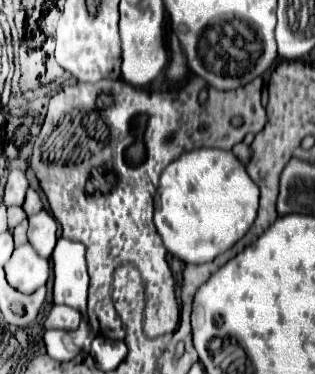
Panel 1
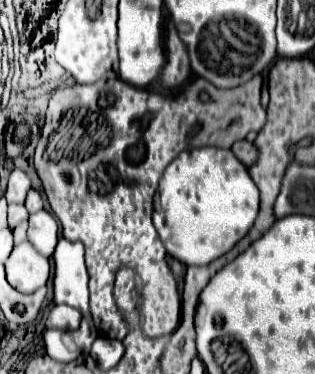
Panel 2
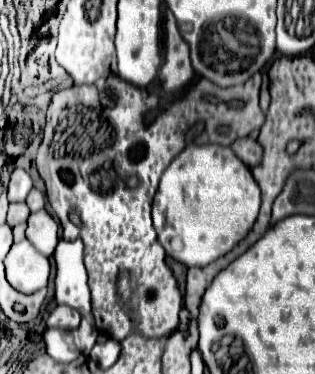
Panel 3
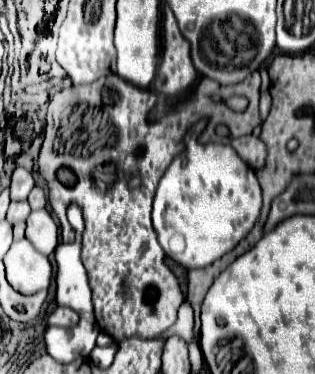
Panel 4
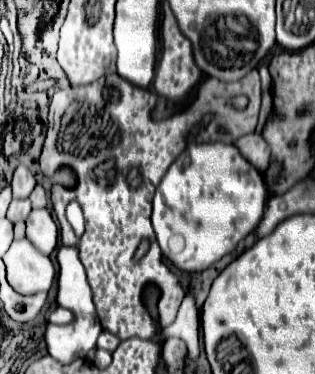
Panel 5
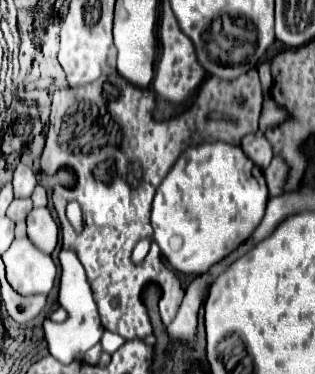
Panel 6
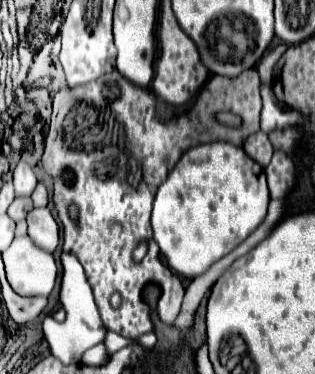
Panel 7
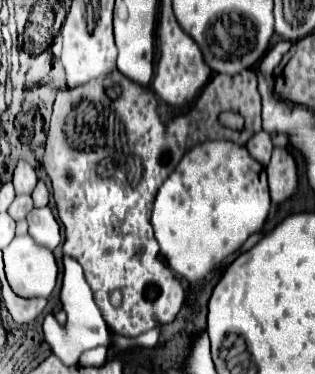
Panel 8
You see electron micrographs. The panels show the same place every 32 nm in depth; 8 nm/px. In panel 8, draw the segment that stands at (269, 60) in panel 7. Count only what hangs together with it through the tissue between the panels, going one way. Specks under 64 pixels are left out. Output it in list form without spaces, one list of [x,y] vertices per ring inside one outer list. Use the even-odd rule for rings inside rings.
[[[278,40],[272,48],[270,48],[266,54],[266,58],[260,62],[260,68],[264,74],[272,74],[272,70],[280,64],[282,56],[290,50],[292,42],[290,40]]]

